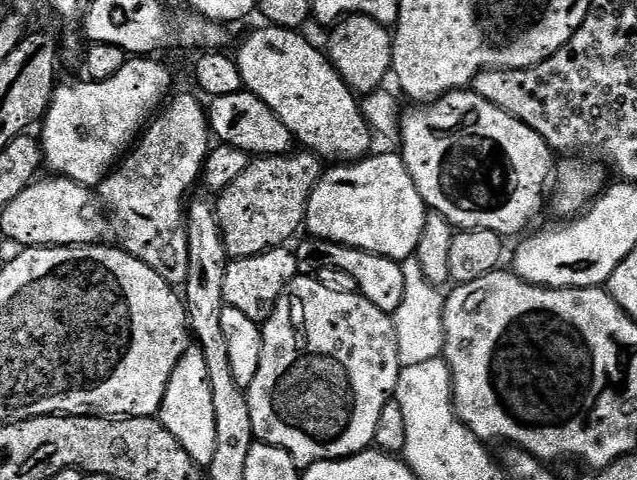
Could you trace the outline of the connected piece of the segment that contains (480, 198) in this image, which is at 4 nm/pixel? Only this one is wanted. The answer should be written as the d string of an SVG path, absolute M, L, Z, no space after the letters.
M468 87L408 108L412 109L405 108L400 119L398 152L425 206L443 215L457 230L485 229L505 239L511 239L515 233L523 234L523 229L539 215L540 208L543 205L545 208L546 194L554 177L554 153L542 135Z

